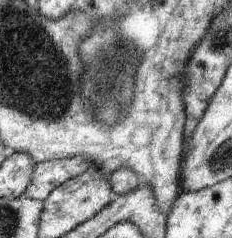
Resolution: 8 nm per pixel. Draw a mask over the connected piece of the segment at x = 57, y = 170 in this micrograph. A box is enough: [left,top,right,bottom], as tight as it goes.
[25,157,94,200]

